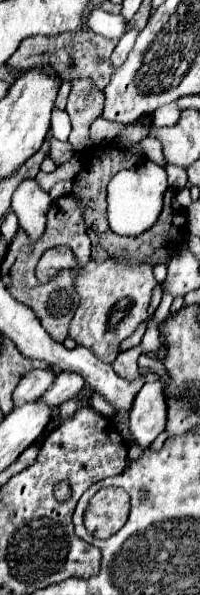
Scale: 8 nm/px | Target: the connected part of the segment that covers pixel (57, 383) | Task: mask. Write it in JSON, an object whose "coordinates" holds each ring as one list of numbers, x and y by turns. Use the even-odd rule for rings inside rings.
{"coordinates":[[61,372,55,376,49,390,41,396,47,406,61,406,61,402,73,398,83,388,83,378,73,372]]}

